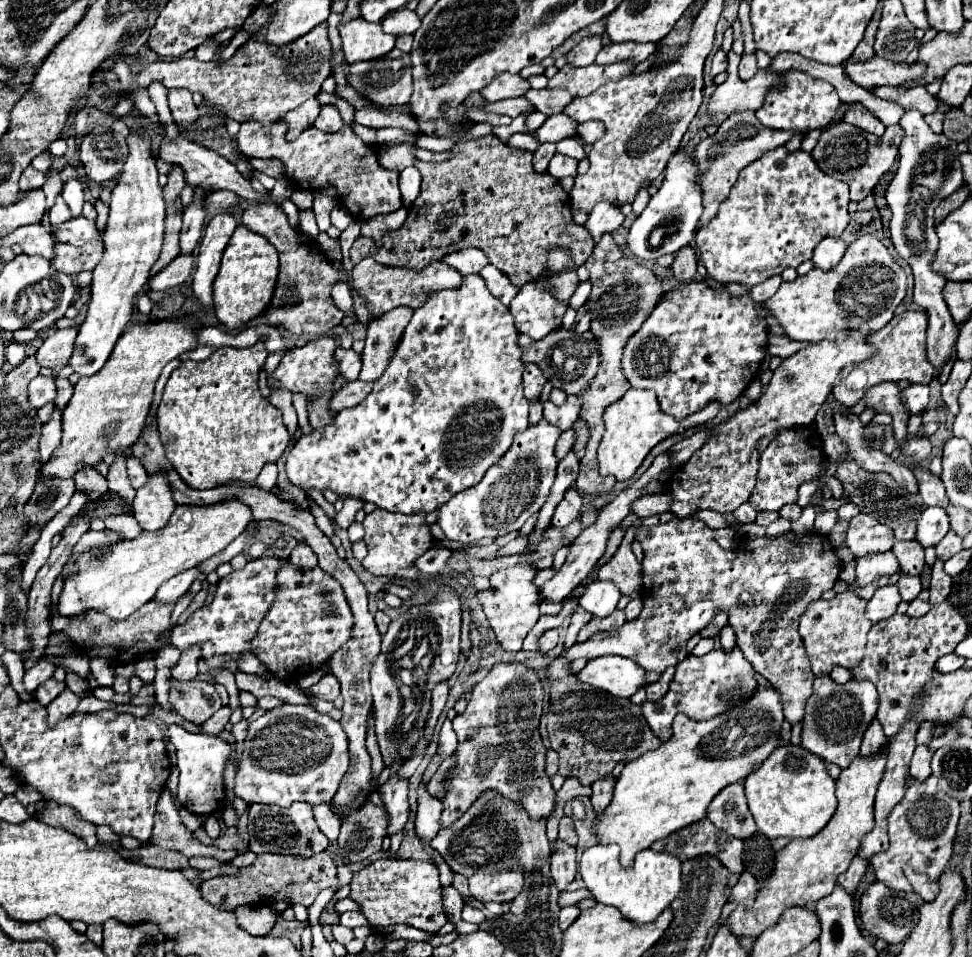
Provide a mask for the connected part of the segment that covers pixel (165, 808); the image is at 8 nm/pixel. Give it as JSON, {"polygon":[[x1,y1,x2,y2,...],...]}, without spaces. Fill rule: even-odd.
{"polygon":[[168,789,162,791,158,799,158,809,154,815,154,831,150,843,162,847,162,849,172,849,178,851,186,857,216,857,216,859,232,859,236,851,222,851,218,847,208,847,202,845,190,829,186,829,180,821,178,807,174,805,174,799]]}

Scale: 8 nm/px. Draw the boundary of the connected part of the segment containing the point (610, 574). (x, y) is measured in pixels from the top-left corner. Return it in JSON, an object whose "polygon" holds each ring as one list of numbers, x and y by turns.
{"polygon":[[636,525,628,527,616,555,598,571,597,575,598,580,616,583,622,595,628,595,630,599,640,597,642,593,642,565,636,561,630,547,634,541,636,529,638,529]]}

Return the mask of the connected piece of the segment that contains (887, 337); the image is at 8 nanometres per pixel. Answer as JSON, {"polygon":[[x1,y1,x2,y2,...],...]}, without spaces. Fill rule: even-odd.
{"polygon":[[904,311,896,315,884,329,868,335,868,343,876,345,876,353,872,355,872,359,856,365,860,371,866,373,866,385,860,391,868,391,870,387,880,385,884,381,900,381,900,379,928,385,934,379,934,367,932,363,928,363,924,355,926,327,928,327,928,315,924,311]]}

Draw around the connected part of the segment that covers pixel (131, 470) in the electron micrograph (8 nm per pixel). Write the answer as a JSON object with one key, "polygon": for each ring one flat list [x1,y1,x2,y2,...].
{"polygon":[[128,457,128,459,126,459,126,465,128,465,128,477,130,477,130,481,132,481,132,487,134,487,134,489,140,489,140,487,148,481,146,469,144,469,134,457]]}

